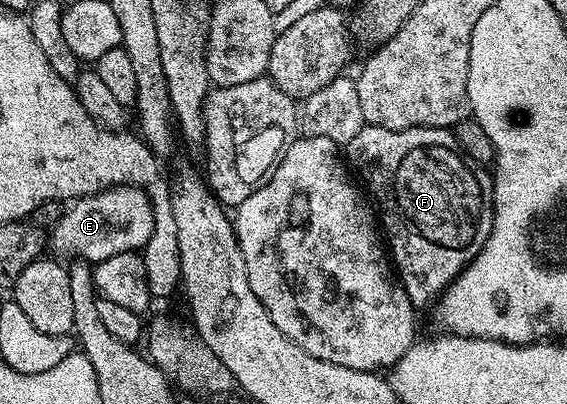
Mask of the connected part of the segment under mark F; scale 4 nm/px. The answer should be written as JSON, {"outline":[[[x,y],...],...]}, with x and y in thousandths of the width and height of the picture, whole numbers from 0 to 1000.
{"outline":[[[642,309],[637,329],[608,356],[608,394],[644,463],[647,450],[646,470],[672,535],[695,668],[721,745],[734,765],[758,762],[781,718],[838,644],[841,626],[848,626],[855,597],[862,597],[869,567],[868,436],[861,426],[857,433],[847,406],[817,381],[801,322],[787,314],[723,314],[702,324]]]}

